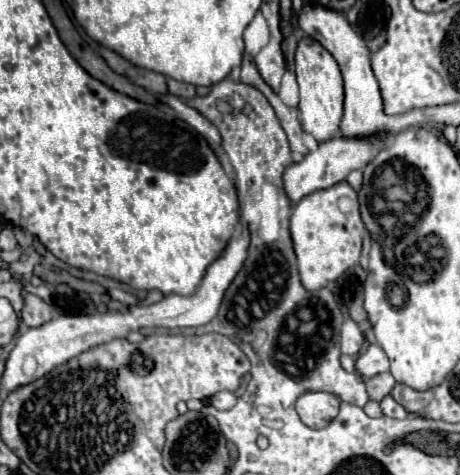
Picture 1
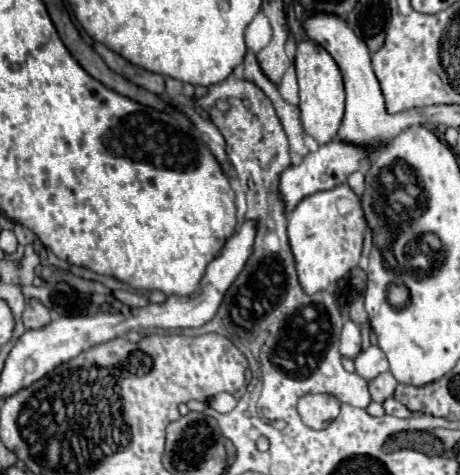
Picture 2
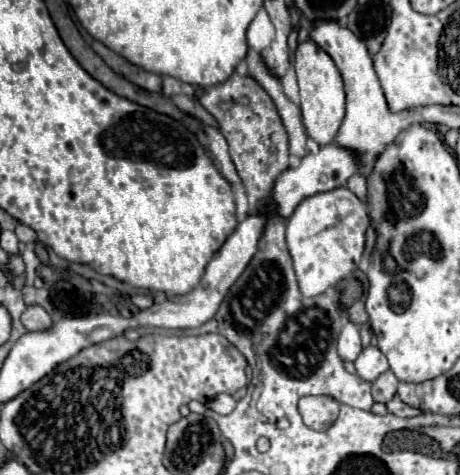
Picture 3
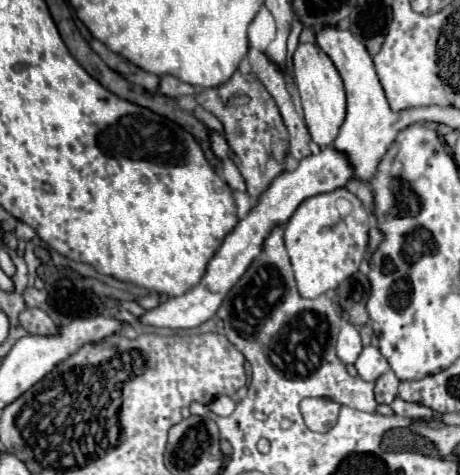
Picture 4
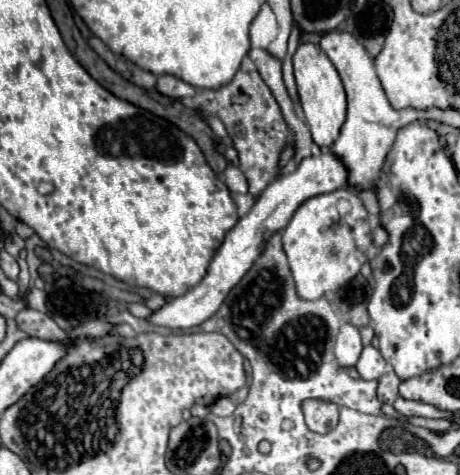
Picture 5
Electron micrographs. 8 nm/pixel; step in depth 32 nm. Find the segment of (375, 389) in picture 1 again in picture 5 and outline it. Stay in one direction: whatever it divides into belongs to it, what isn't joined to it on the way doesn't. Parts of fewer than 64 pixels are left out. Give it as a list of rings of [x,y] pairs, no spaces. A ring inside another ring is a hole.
[[[388,370],[378,380],[378,400],[384,404],[394,404],[394,400],[398,398],[398,386],[400,386],[400,378],[396,376],[394,370]]]

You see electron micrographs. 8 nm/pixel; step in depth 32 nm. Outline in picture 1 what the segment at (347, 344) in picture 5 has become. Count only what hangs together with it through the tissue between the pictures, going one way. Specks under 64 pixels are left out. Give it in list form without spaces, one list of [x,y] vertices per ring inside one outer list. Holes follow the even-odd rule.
[[[346,320],[342,326],[342,354],[356,356],[364,342],[364,334],[354,320]]]

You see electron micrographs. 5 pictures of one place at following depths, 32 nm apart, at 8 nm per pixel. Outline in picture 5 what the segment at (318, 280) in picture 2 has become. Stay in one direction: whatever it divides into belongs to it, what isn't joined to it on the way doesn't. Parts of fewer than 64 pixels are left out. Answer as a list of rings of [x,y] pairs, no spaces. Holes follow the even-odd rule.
[[[340,188],[340,190],[330,192],[330,194],[314,196],[310,200],[306,200],[294,212],[292,220],[288,222],[288,226],[282,232],[282,246],[284,246],[284,252],[288,256],[288,264],[290,264],[294,282],[296,282],[296,294],[302,300],[318,300],[326,292],[334,292],[340,286],[344,286],[346,282],[354,280],[358,276],[362,264],[368,260],[368,250],[372,246],[368,212],[366,212],[362,200],[346,188]]]

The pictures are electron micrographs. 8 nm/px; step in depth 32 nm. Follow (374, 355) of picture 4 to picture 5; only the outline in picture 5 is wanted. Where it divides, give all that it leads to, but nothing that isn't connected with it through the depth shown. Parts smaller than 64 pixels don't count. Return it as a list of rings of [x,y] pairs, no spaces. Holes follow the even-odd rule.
[[[366,346],[356,362],[356,370],[364,380],[378,380],[386,372],[386,360],[374,346]]]

